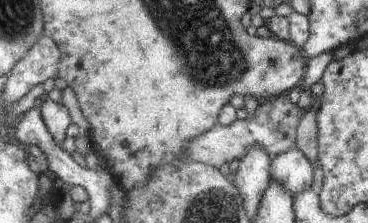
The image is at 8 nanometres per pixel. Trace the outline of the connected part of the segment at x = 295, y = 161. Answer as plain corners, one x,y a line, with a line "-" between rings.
297,147
271,158
268,172
270,179
286,188
290,198
294,198
296,192
310,188
314,176
313,168

